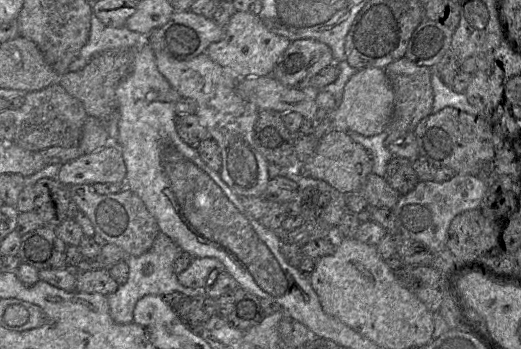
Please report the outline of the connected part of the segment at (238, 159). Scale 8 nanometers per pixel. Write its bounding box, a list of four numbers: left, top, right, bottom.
[155,53,270,197]

